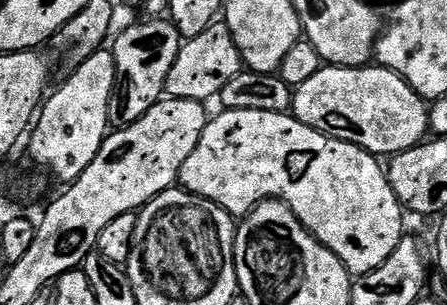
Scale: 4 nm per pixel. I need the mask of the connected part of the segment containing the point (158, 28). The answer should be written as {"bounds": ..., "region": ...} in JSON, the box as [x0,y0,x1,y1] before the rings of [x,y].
{"bounds":[109,20,181,128],"region":[[[147,20],[139,22],[128,30],[123,30],[114,39],[113,53],[117,64],[116,90],[109,100],[109,123],[112,127],[122,128],[133,124],[153,104],[164,97],[166,81],[174,61],[177,60],[181,45],[181,35],[175,23],[170,20]]]}

